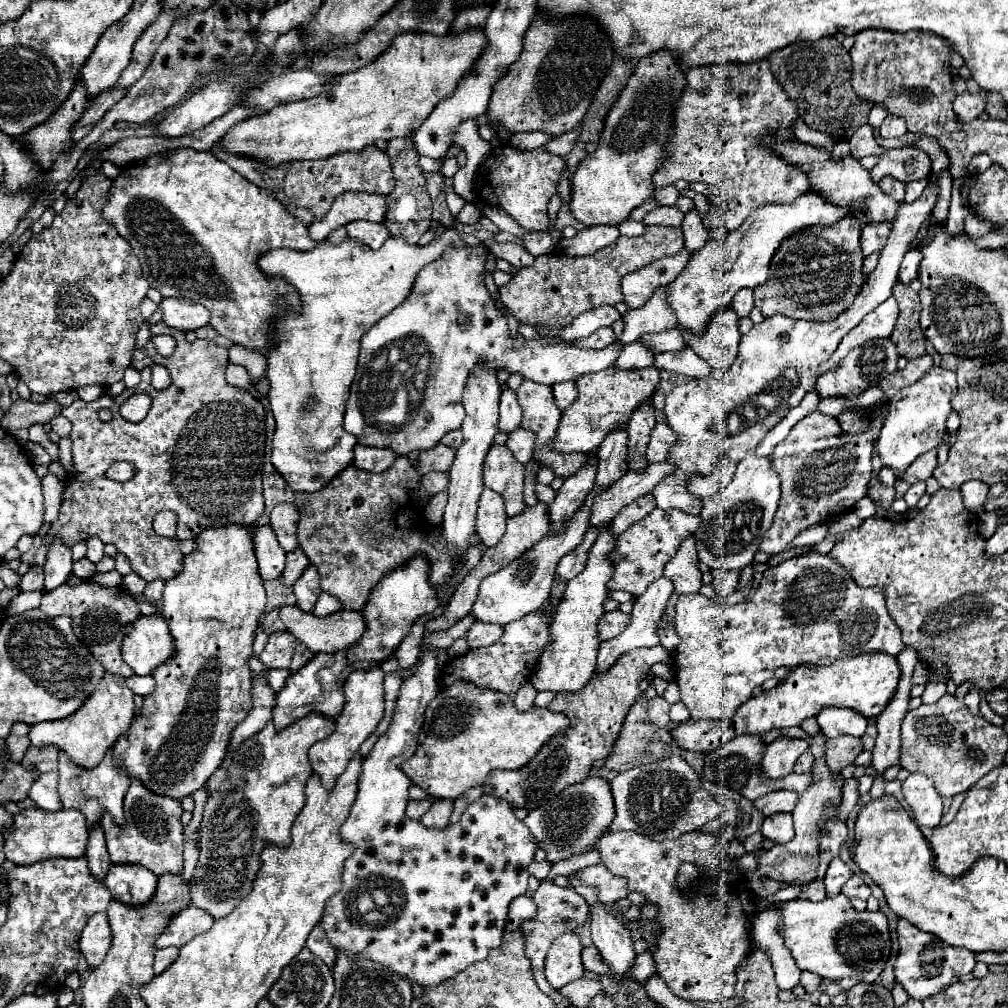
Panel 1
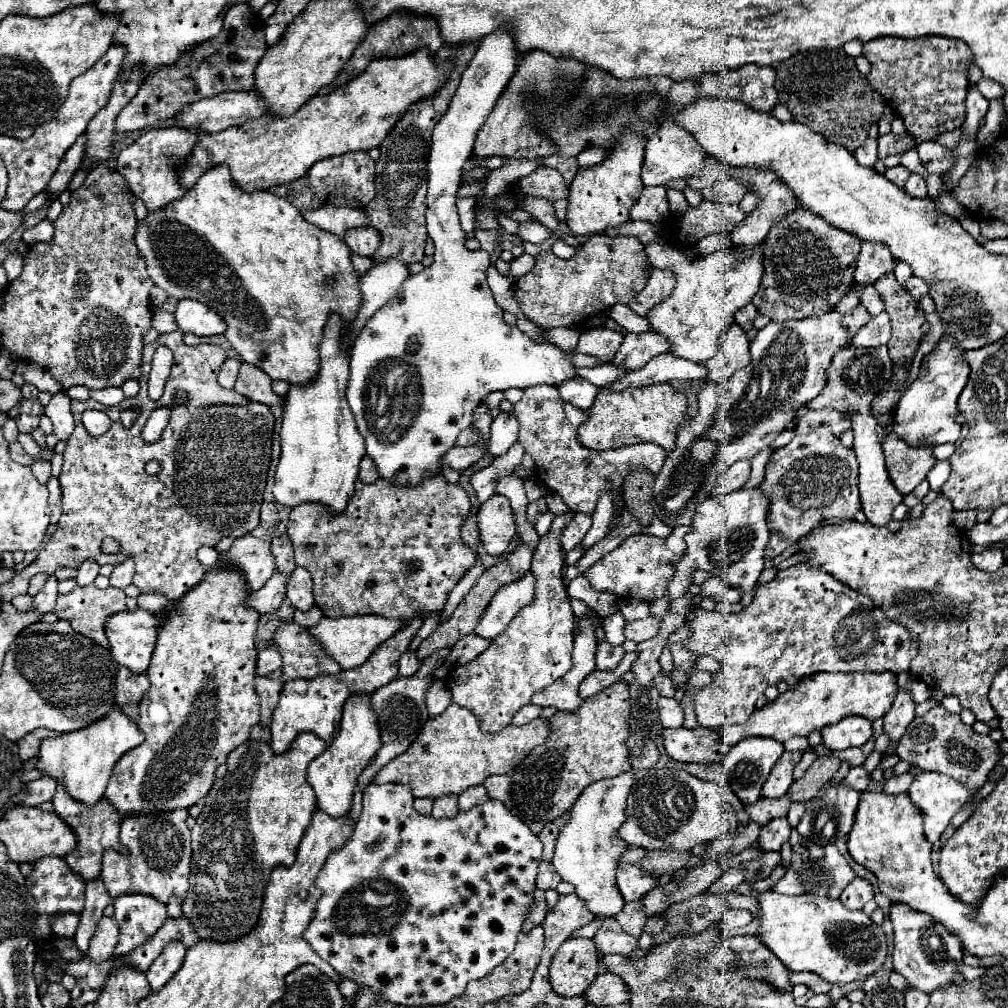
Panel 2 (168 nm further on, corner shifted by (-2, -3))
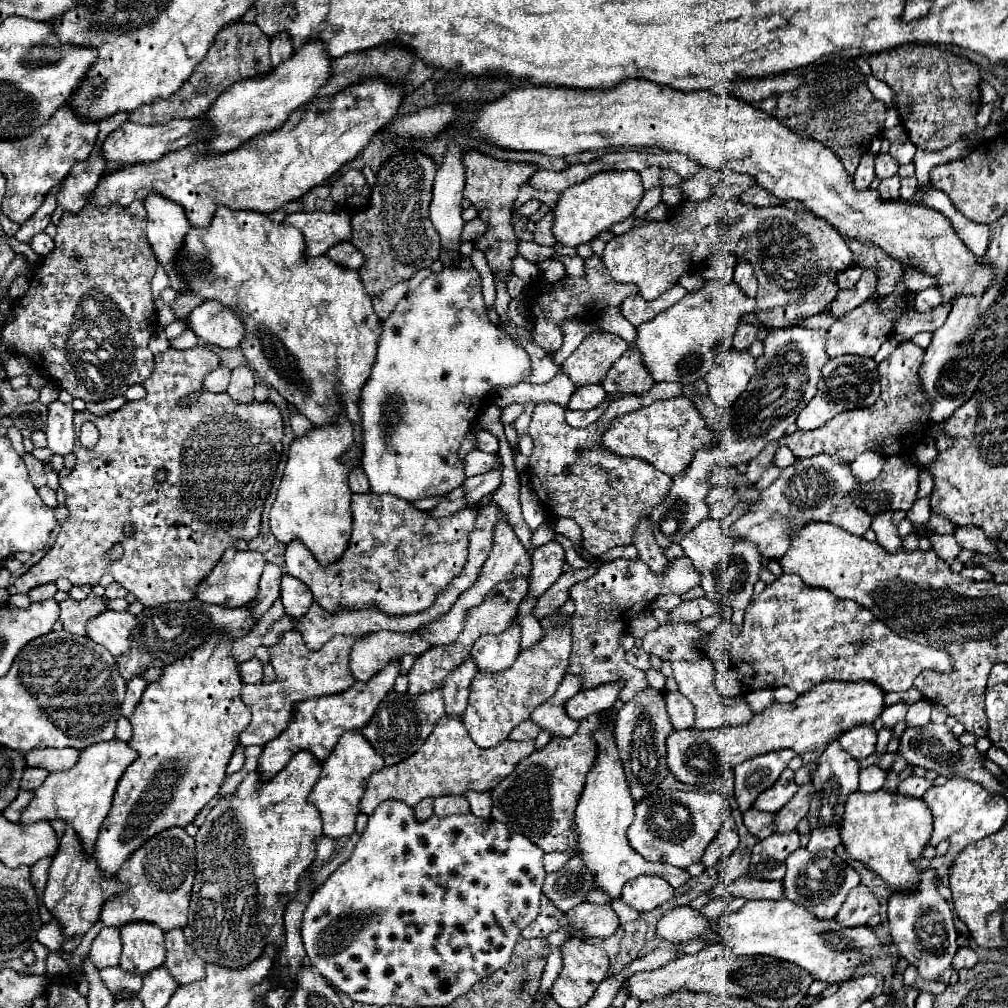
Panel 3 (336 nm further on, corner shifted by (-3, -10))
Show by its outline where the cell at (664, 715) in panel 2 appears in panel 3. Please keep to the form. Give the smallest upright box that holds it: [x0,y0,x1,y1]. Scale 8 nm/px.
[666,692,694,730]

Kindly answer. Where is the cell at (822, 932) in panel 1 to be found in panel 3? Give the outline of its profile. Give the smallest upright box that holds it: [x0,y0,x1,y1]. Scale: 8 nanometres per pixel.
[718,898,880,984]

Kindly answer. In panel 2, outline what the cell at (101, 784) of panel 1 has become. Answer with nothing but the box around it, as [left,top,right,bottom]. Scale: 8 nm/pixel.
[53,785,128,881]

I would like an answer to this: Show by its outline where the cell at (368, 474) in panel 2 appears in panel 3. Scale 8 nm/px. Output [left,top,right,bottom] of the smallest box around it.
[348,468,370,494]

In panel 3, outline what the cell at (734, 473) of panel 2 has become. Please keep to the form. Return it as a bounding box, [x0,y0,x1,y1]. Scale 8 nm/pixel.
[746,342,930,484]

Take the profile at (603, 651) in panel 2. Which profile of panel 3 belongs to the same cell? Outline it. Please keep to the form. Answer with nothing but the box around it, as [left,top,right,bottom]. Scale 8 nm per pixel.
[566,558,700,702]

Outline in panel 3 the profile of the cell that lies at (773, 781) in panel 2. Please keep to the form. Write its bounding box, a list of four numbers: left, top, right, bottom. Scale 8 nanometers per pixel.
[754,768,798,814]

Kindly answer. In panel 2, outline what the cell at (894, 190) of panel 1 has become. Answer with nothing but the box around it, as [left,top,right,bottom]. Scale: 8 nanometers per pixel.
[885,165,911,189]

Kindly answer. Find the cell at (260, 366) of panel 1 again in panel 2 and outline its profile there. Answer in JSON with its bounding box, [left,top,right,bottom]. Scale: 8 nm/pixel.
[235,363,283,407]

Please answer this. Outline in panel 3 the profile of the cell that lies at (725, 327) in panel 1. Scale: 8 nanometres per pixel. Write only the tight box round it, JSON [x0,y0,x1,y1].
[706,350,756,408]

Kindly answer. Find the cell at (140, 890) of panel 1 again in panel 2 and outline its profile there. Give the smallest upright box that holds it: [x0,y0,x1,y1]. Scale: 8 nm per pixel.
[113,893,167,955]

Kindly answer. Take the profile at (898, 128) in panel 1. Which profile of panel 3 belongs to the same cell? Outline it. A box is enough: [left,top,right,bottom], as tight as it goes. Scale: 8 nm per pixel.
[876,154,898,180]

